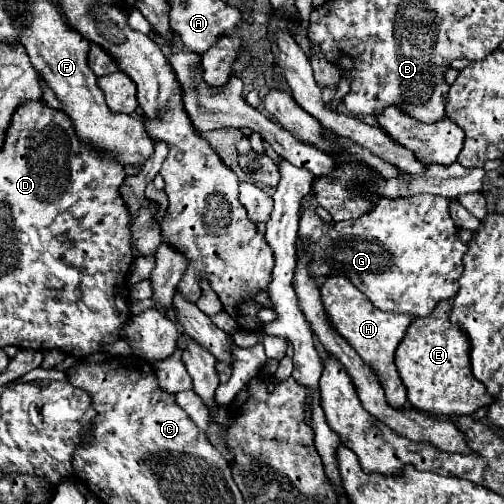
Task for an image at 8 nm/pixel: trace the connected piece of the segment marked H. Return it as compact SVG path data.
M333 275L323 283L321 299L323 299L323 305L329 313L333 327L337 329L337 333L341 333L349 341L349 345L359 353L359 357L377 373L377 377L385 389L387 403L393 409L403 407L407 403L407 395L405 395L407 391L395 369L393 355L395 355L395 349L401 343L409 323L413 321L413 317L407 313L383 313L343 275Z

